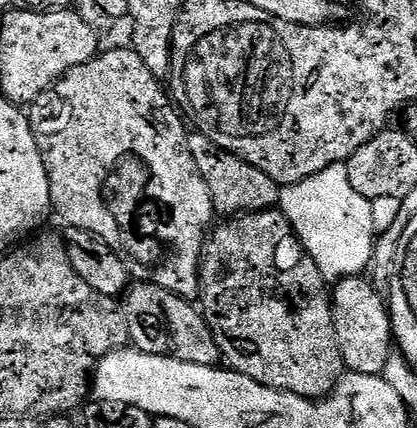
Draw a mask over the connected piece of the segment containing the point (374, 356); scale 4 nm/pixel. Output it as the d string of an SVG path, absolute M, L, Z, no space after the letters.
M364 277L341 279L332 296L332 316L344 366L353 375L383 375L386 361L394 354L392 316L385 296L377 291L375 282Z

